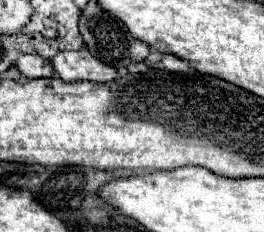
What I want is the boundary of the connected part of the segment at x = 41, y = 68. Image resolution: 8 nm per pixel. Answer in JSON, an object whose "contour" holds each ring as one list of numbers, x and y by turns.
{"contour":[[22,54,16,62,16,68,26,78,50,78,50,76,54,76,52,64,46,58,34,56,34,54]]}

